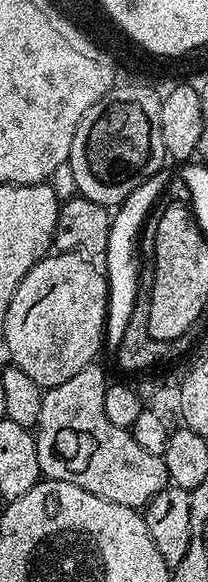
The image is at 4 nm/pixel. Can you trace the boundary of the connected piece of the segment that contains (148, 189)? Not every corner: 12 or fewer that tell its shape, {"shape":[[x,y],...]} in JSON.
{"shape":[[172,175],[138,185],[111,217],[104,255],[105,347],[132,316],[146,218]]}

